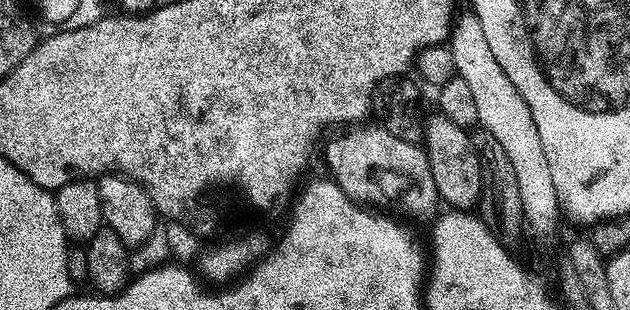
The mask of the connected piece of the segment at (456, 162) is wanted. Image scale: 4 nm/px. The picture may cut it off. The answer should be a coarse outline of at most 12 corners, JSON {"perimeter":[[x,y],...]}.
{"perimeter":[[433,113],[425,156],[440,202],[476,208],[481,160],[470,132]]}

